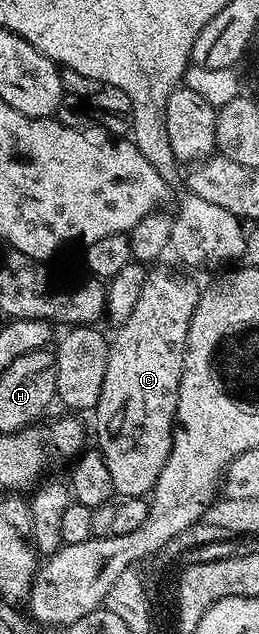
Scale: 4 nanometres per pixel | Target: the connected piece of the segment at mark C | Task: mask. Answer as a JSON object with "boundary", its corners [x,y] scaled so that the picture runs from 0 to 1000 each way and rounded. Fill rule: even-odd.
{"boundary":[[[583,423],[556,440],[541,472],[510,497],[471,513],[452,514],[444,532],[421,533],[425,558],[417,580],[402,584],[402,610],[386,610],[386,629],[363,637],[363,677],[378,681],[371,707],[417,730],[432,749],[444,779],[459,785],[560,785],[595,776],[595,763],[618,756],[618,743],[649,730],[649,718],[672,697],[672,656],[687,640],[695,591],[710,585],[710,560],[726,516],[757,491],[772,467],[772,450],[734,437],[653,431],[641,424]]]}

